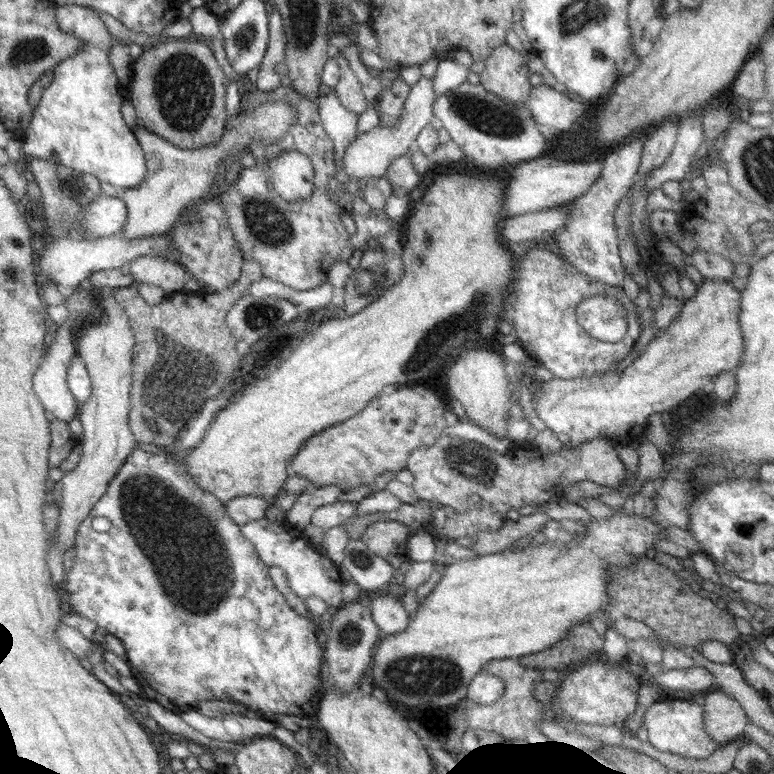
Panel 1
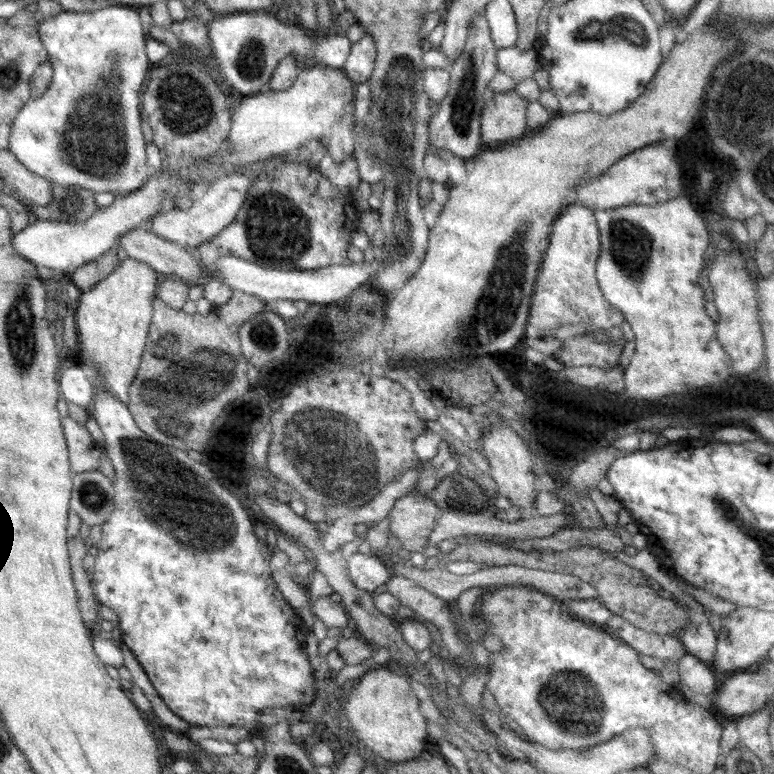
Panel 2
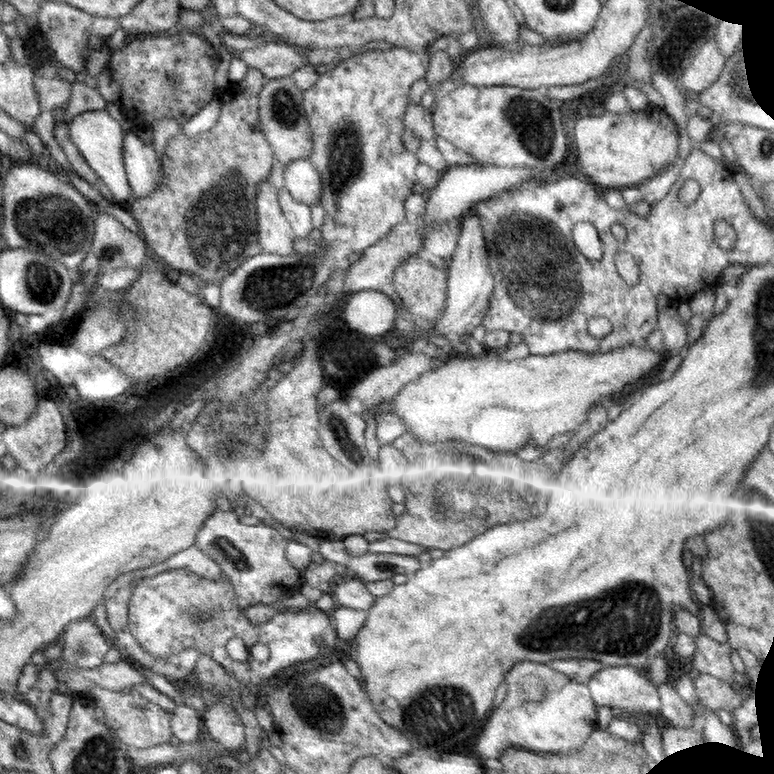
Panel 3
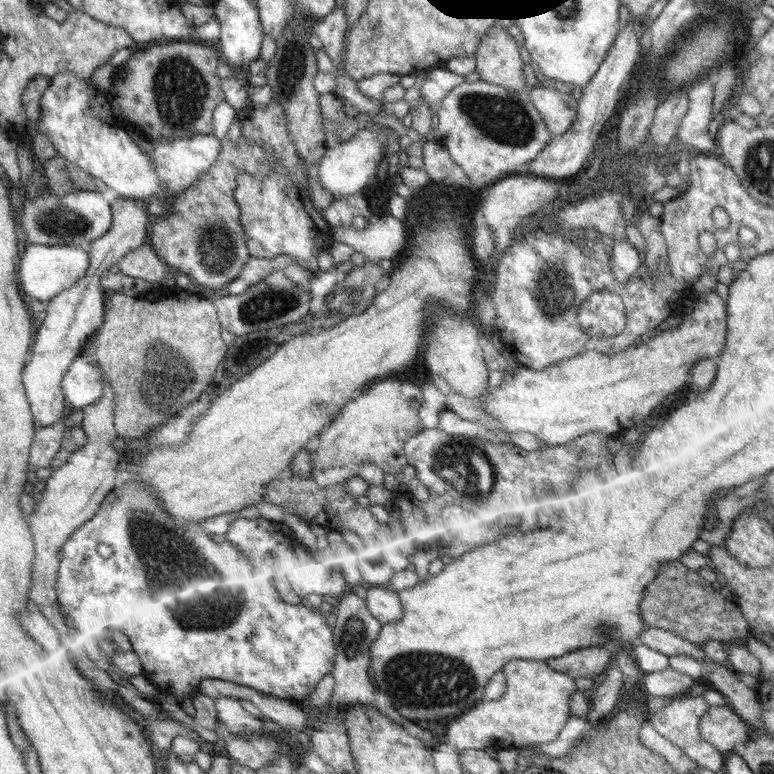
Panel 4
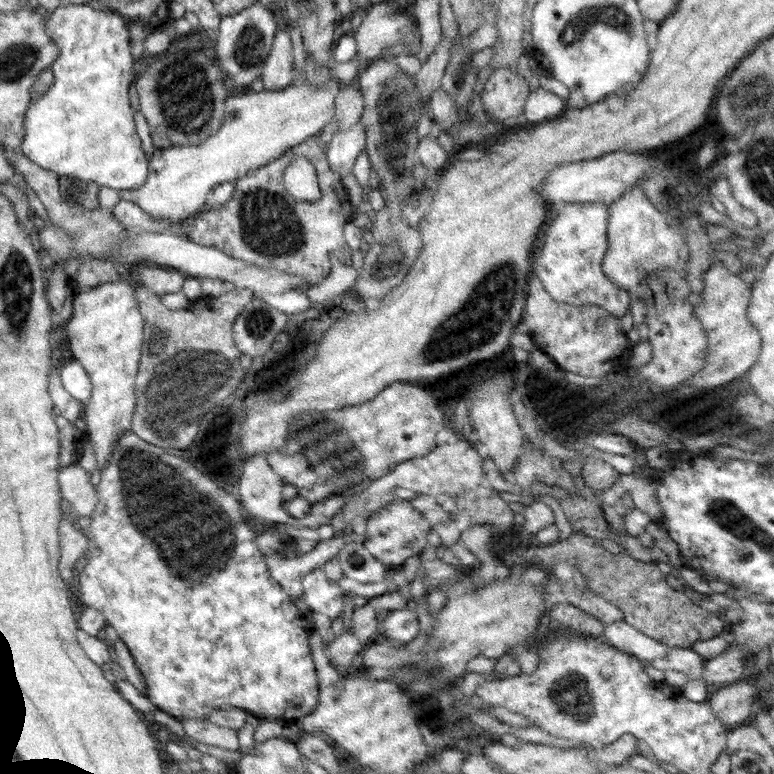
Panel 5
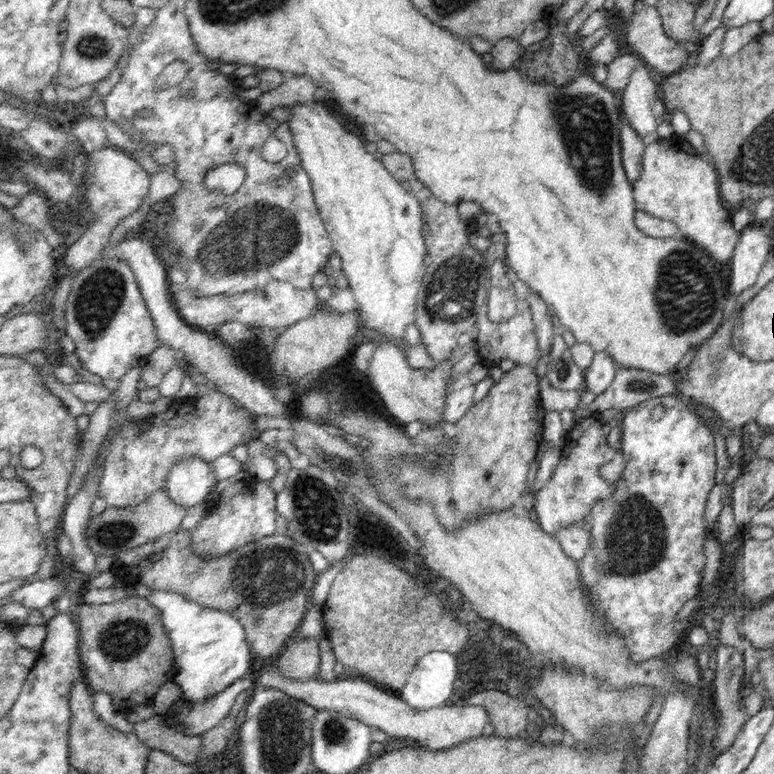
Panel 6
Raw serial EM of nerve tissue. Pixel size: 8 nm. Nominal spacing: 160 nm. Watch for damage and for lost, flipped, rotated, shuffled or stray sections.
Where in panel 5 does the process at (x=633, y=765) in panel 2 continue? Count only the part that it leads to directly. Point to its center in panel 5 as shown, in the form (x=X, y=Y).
(x=531, y=762)

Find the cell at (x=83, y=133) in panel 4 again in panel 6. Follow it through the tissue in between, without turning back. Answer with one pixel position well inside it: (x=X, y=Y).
(x=210, y=651)

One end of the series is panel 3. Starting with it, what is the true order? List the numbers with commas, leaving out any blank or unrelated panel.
3, 6, 4, 1, 5, 2

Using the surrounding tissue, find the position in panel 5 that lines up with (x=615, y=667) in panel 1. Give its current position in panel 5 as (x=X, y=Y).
(x=615, y=667)

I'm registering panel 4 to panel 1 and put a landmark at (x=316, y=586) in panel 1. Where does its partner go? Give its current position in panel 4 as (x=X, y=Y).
(x=321, y=583)

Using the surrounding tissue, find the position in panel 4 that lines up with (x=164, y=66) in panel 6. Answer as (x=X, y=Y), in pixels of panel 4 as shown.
(x=736, y=226)

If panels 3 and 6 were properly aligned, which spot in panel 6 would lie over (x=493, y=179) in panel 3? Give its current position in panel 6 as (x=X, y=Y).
(x=163, y=313)

